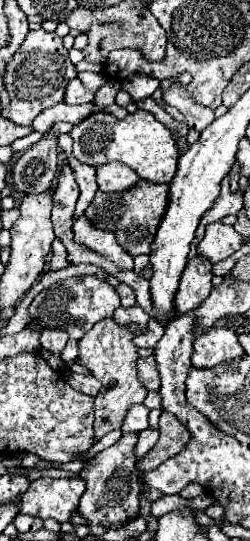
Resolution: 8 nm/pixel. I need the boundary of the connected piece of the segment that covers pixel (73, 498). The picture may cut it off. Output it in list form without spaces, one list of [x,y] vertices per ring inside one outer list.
[[[41,477],[31,481],[29,489],[21,497],[21,511],[41,517],[55,519],[59,523],[69,521],[71,511],[79,507],[79,499],[83,495],[83,479],[79,477]]]

